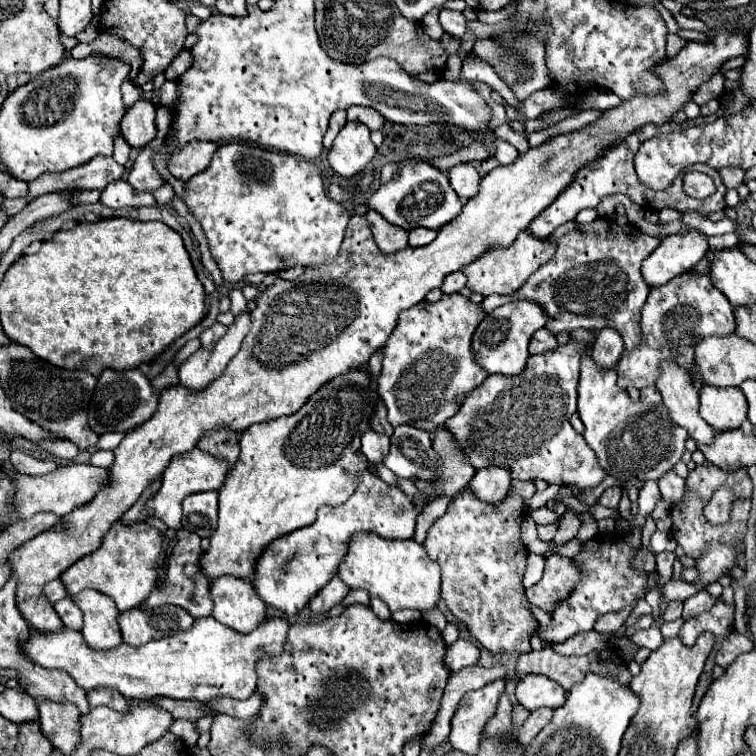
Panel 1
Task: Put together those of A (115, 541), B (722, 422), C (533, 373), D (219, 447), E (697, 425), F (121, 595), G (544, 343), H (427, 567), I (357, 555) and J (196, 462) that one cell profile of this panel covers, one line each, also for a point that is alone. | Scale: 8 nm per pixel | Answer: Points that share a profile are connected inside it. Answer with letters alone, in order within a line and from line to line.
A F
B
C
D
E
G
H I
J

